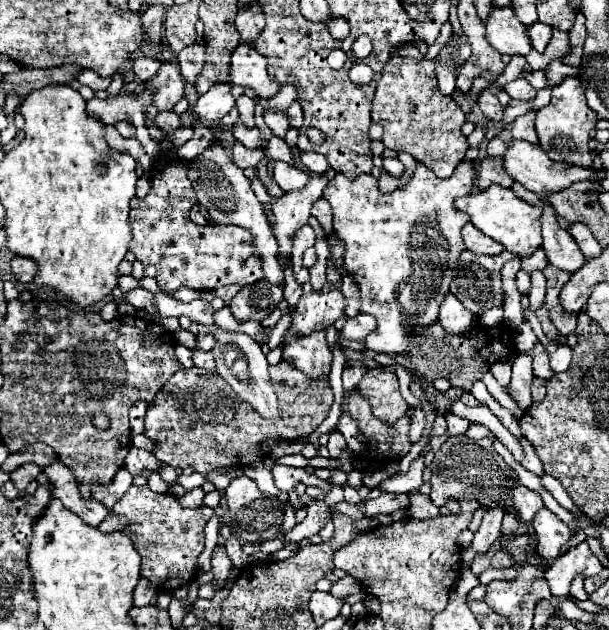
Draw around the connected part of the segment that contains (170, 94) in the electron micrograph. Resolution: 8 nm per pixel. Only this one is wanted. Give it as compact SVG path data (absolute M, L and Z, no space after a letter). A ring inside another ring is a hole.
M163 62L157 76L153 76L149 84L157 92L155 106L159 110L171 110L183 98L183 78L179 74L179 68L171 62Z

